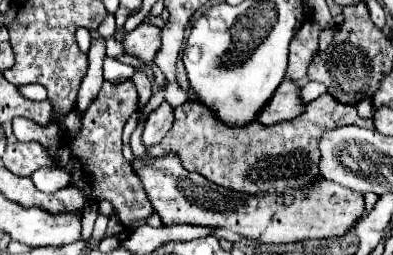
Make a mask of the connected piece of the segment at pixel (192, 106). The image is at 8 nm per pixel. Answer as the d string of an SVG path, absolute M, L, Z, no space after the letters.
M321 94L305 106L303 114L265 126L265 130L237 130L237 126L225 126L205 104L185 102L175 108L175 120L169 134L157 146L147 148L147 152L151 156L175 154L185 170L197 172L229 190L241 190L245 194L261 194L261 190L281 192L285 188L305 186L305 182L313 182L313 178L321 178L317 170L317 138L325 130L343 124L361 124L371 128L371 122L361 120L353 106L337 102L331 94Z

